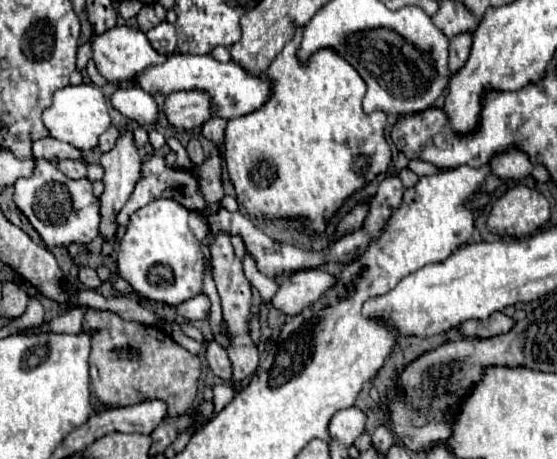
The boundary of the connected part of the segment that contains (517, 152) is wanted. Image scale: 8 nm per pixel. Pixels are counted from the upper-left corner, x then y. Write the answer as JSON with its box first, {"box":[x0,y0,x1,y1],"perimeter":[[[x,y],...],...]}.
{"box":[490,148,532,180],"perimeter":[[[510,148],[504,154],[496,154],[490,162],[492,172],[504,180],[508,178],[526,178],[532,172],[530,156],[520,148]]]}

